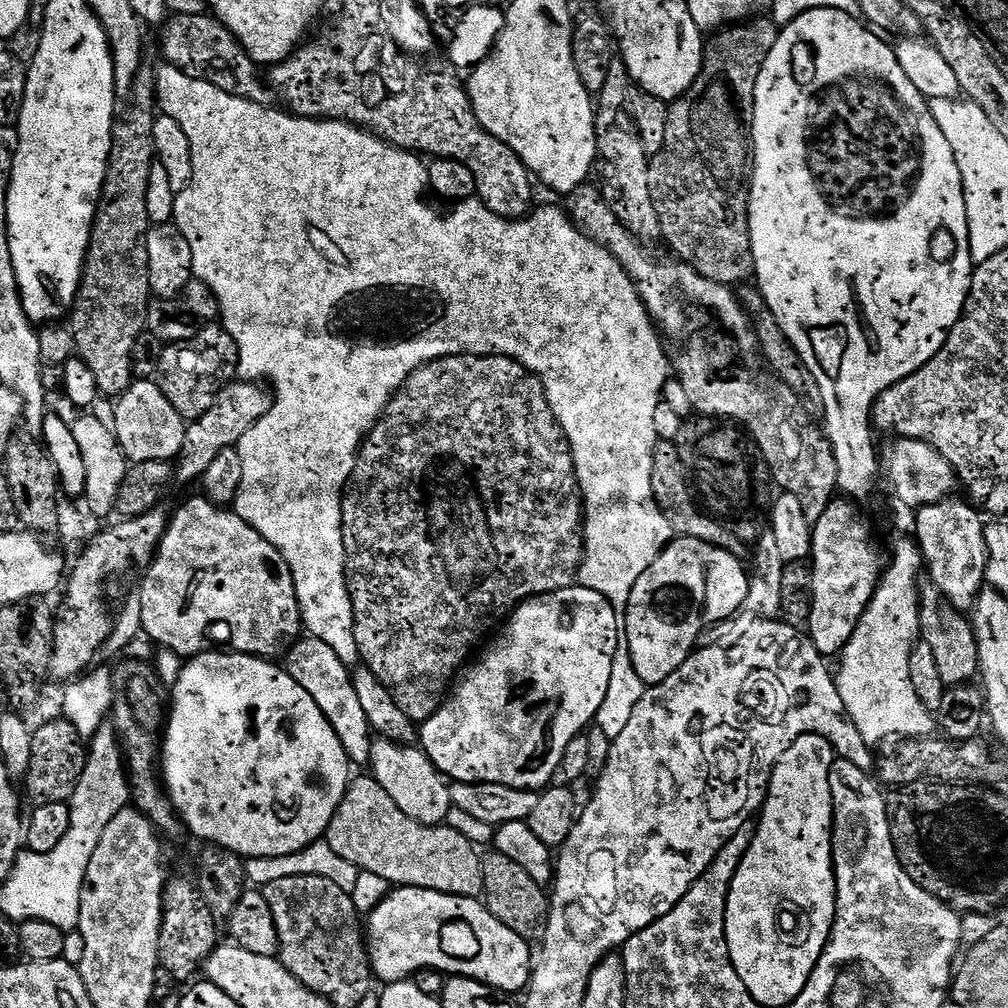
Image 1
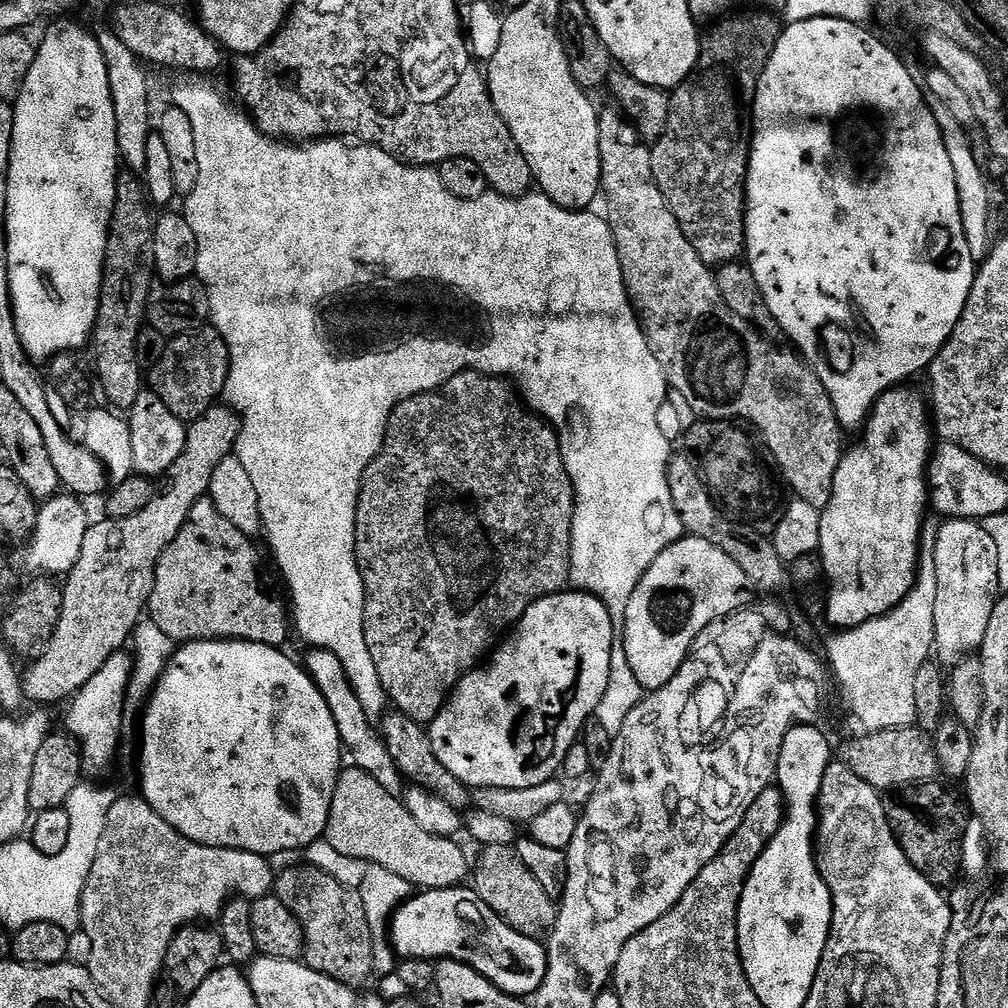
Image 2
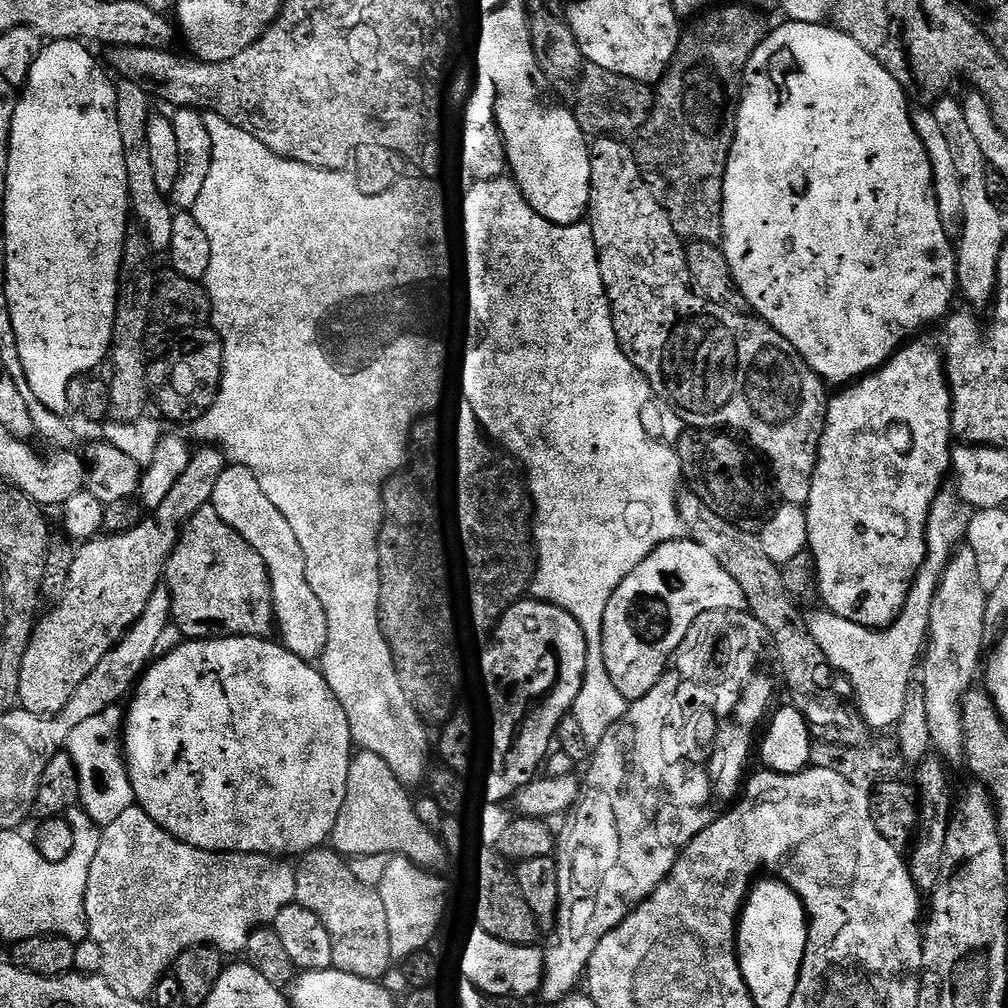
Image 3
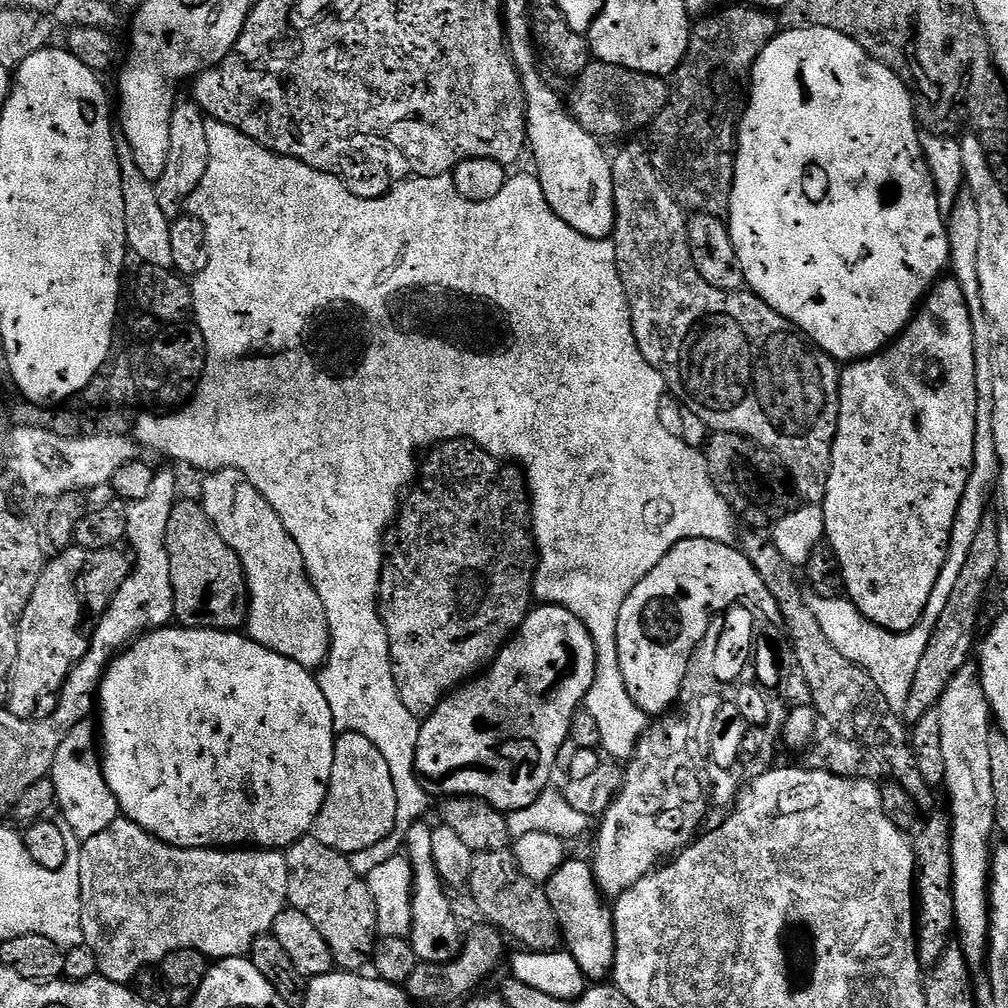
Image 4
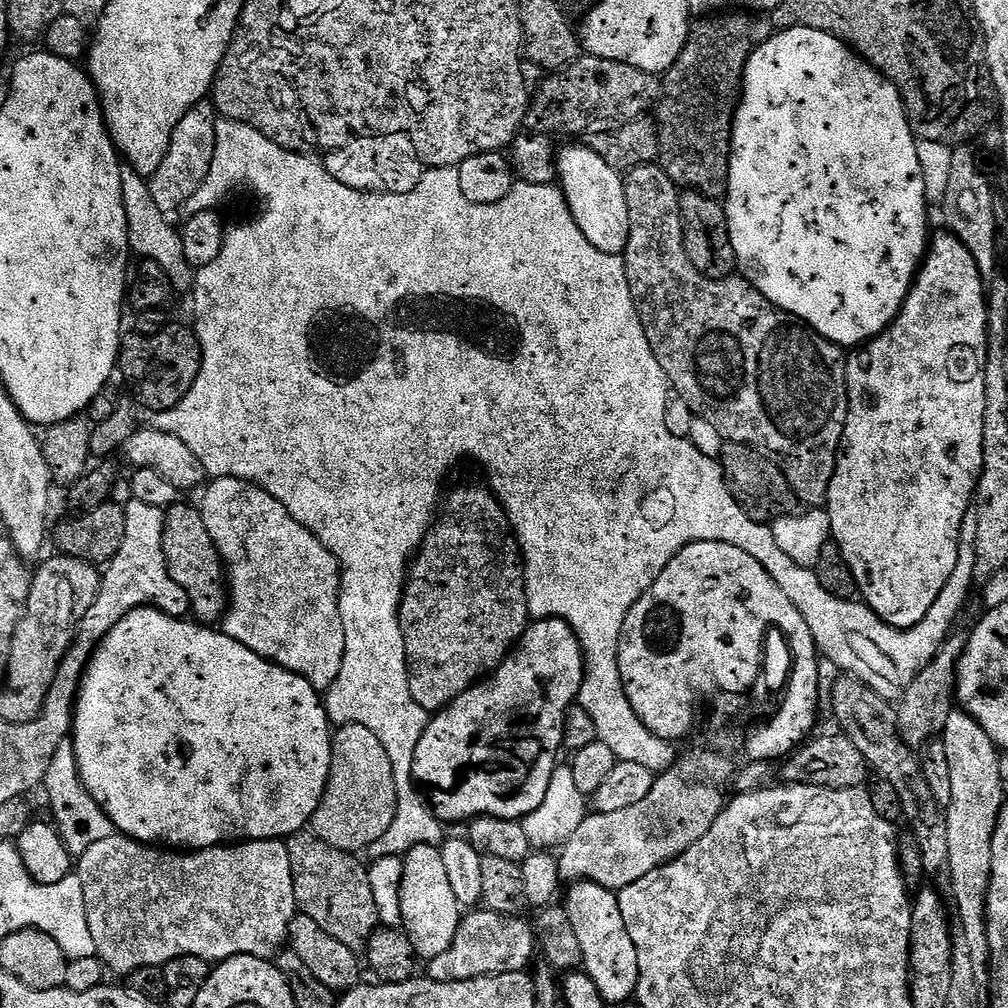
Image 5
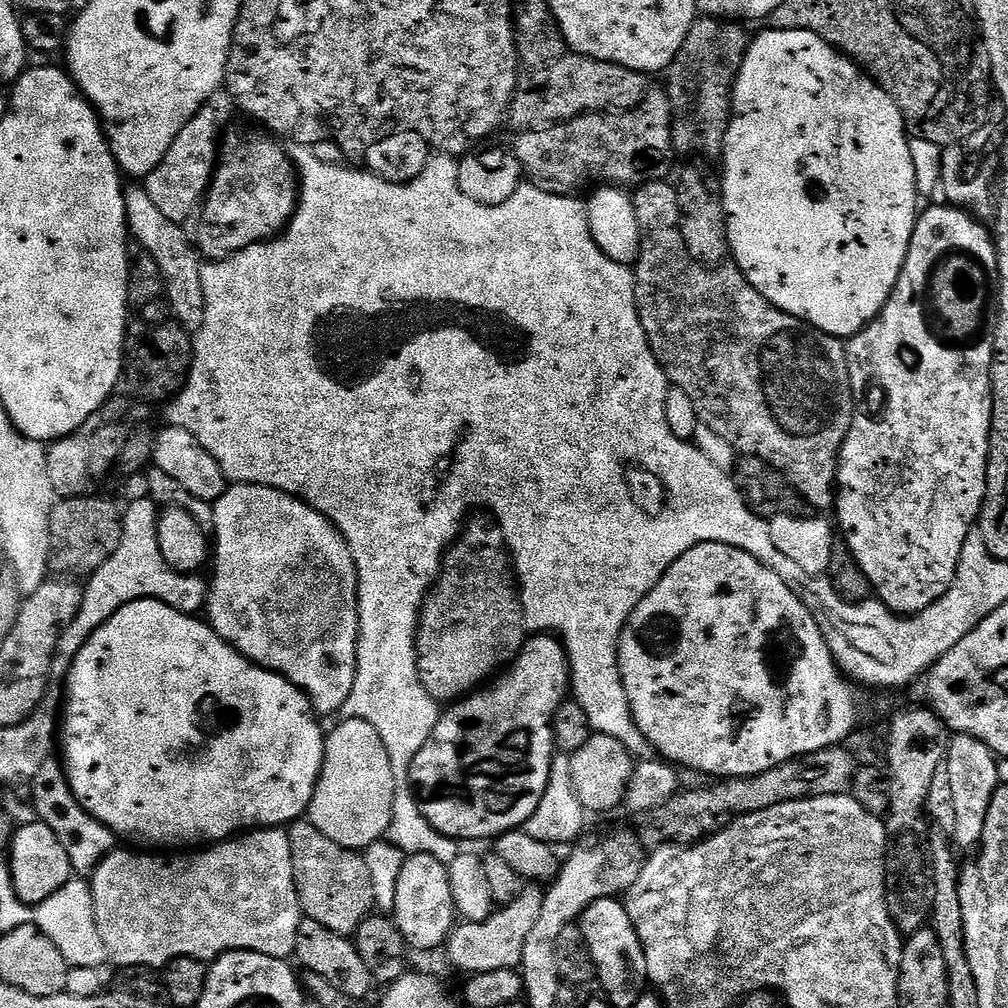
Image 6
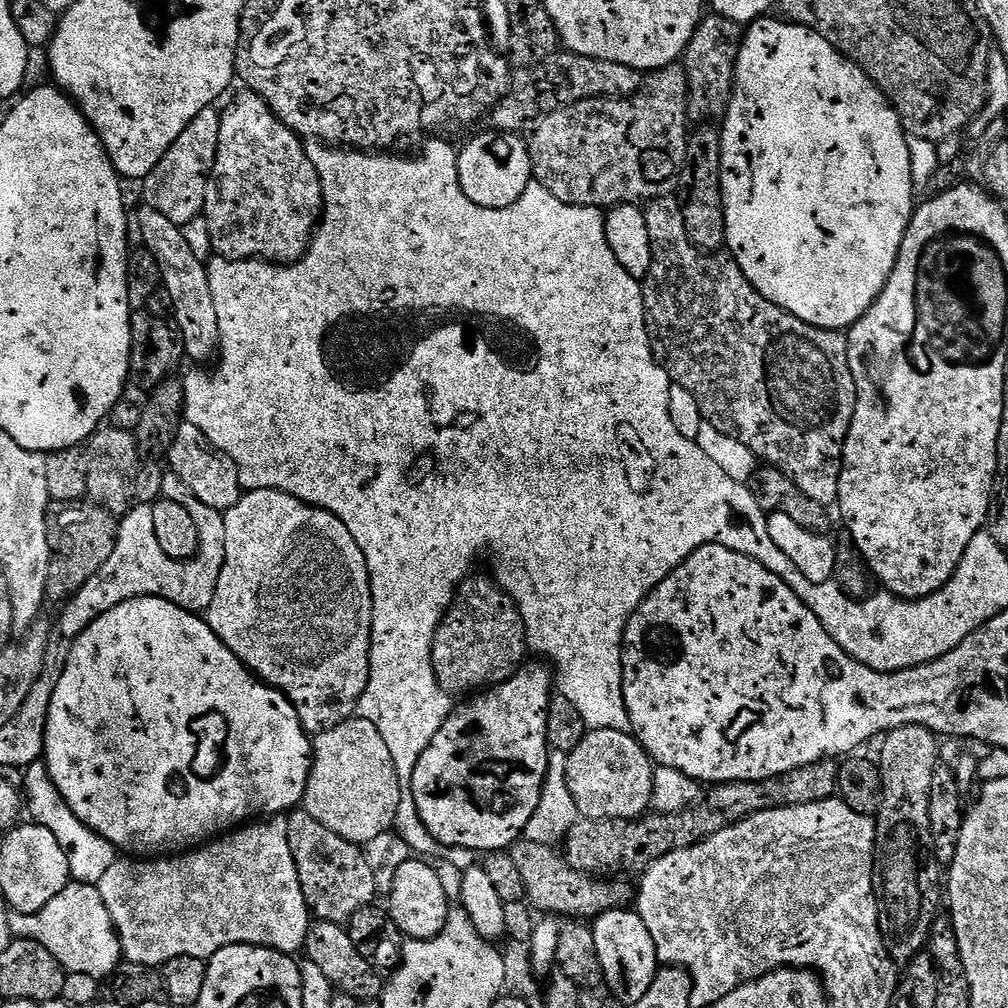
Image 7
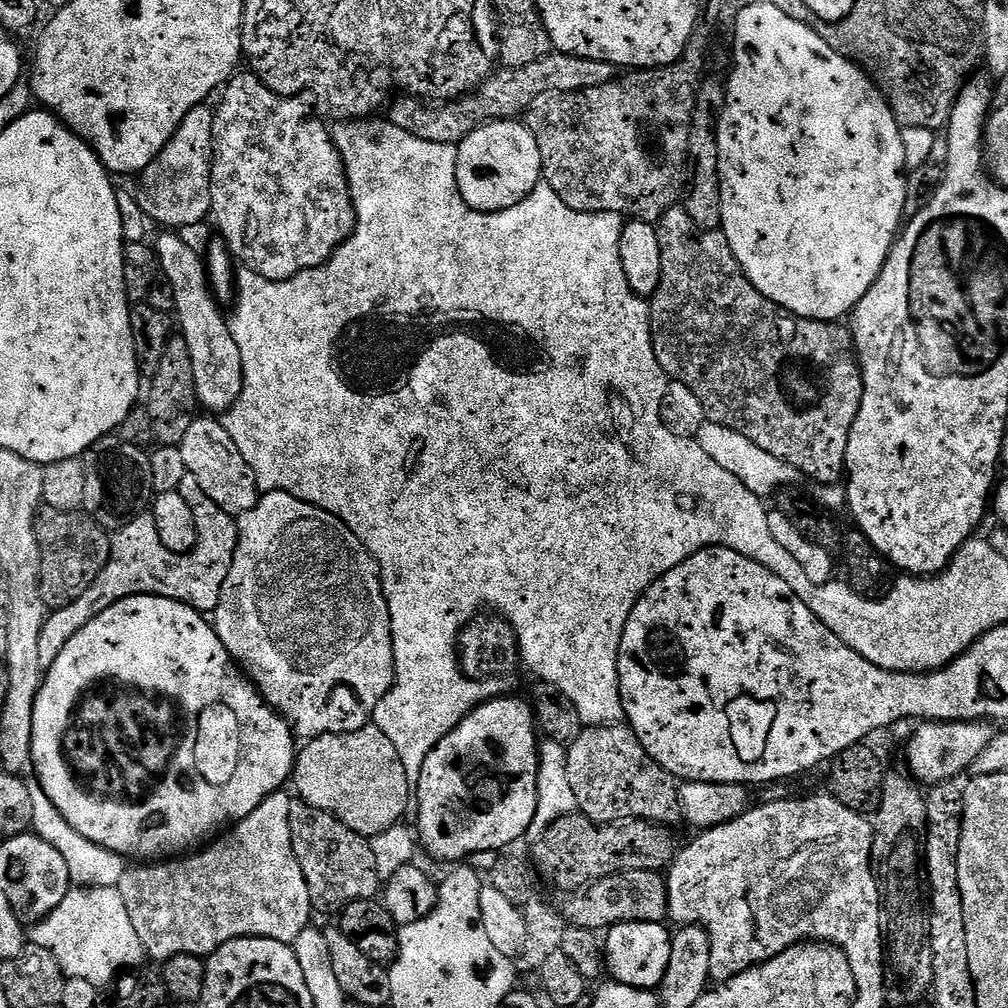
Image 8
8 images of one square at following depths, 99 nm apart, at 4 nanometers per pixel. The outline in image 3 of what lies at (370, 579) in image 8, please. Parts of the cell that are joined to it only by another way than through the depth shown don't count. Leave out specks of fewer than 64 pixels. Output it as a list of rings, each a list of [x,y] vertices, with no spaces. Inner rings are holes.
[[[241,464],[226,466],[222,474],[218,474],[212,486],[210,506],[218,514],[218,518],[222,518],[222,522],[233,528],[260,556],[267,572],[267,591],[272,601],[274,628],[277,633],[280,631],[279,643],[295,656],[307,657],[308,647],[312,644],[312,612],[308,609],[310,600],[306,595],[306,585],[298,567],[297,557],[286,539],[284,519],[278,514],[276,507],[268,501],[266,494],[262,494],[250,470],[246,470]]]

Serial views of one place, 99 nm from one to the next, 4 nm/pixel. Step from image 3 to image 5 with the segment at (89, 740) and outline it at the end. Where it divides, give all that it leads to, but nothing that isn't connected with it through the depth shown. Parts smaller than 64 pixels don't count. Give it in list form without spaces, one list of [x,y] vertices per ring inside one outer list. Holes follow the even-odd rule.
[[[65,742],[58,746],[54,758],[50,758],[50,770],[46,770],[44,775],[42,792],[48,795],[48,804],[52,807],[51,819],[60,832],[66,850],[73,858],[79,858],[83,852],[90,850],[90,846],[114,835],[112,820],[82,782],[75,743]]]

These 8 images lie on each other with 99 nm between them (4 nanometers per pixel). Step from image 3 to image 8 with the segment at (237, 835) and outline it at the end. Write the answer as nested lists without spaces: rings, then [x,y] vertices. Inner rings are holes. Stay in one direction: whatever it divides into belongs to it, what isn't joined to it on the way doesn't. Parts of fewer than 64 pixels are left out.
[[[131,596],[122,602],[114,602],[114,606],[102,610],[102,614],[98,614],[98,618],[94,618],[94,622],[82,626],[82,630],[78,630],[78,634],[74,634],[74,638],[70,638],[70,642],[66,642],[66,650],[62,650],[62,654],[58,654],[54,666],[50,666],[45,671],[44,681],[36,695],[34,726],[32,727],[32,768],[34,773],[36,772],[35,779],[42,786],[42,790],[46,790],[46,798],[50,798],[50,802],[54,802],[54,806],[58,806],[58,814],[62,814],[62,818],[66,818],[66,822],[70,822],[70,826],[74,826],[74,830],[78,830],[78,834],[82,834],[82,838],[90,838],[90,842],[94,842],[106,850],[124,857],[129,862],[167,862],[173,858],[180,858],[185,854],[197,851],[201,846],[207,845],[213,838],[219,837],[229,825],[239,824],[242,818],[249,816],[270,794],[281,791],[285,787],[284,783],[289,783],[292,770],[296,767],[298,744],[287,720],[279,712],[273,710],[270,705],[264,703],[264,697],[256,691],[255,684],[242,674],[236,661],[232,659],[232,655],[226,650],[226,646],[222,646],[215,627],[209,621],[207,624],[204,620],[207,619],[195,608],[190,607],[189,604],[183,604],[177,600],[162,598],[161,596]]]

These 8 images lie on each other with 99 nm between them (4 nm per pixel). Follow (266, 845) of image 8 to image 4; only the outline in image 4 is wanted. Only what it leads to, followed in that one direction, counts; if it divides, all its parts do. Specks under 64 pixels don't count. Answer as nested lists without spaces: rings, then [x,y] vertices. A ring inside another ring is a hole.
[[[121,818],[106,826],[102,834],[83,841],[78,867],[80,870],[80,901],[82,902],[82,930],[84,944],[92,948],[97,956],[99,975],[115,984],[131,985],[136,975],[144,968],[159,965],[172,952],[178,950],[198,950],[213,961],[225,960],[231,956],[247,957],[257,940],[271,933],[278,914],[289,907],[288,903],[288,858],[280,850],[221,850],[219,848],[175,848],[163,844],[157,836],[151,836],[146,829],[139,828],[134,821]]]

